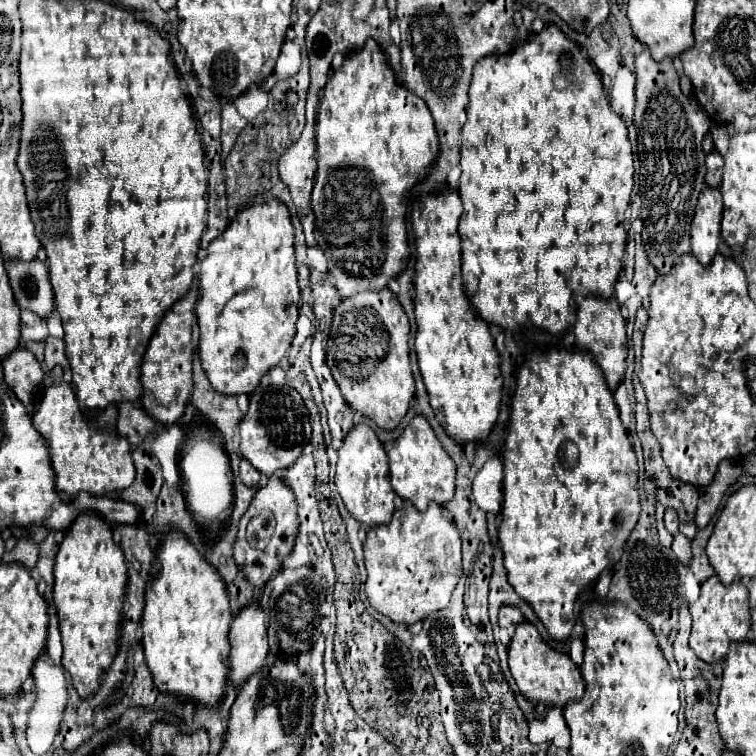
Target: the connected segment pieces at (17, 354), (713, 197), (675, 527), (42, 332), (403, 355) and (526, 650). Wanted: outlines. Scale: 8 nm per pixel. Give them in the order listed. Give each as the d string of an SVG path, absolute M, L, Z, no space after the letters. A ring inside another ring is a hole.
M25 346L15 348L9 356L1 360L1 364L3 364L5 382L15 392L15 396L25 404L27 412L33 414L39 402L41 382L45 376L41 370L41 364Z
M705 188L697 200L695 216L691 222L691 252L701 264L709 264L717 254L721 232L723 200L717 188Z
M667 508L667 510L665 510L663 522L665 522L665 528L667 528L669 534L675 536L675 534L679 532L679 518L677 518L677 512L675 512L673 508Z
M21 310L21 340L23 342L45 340L47 336L49 336L47 322L41 320L41 316L37 316L35 312Z
M389 288L381 292L365 290L347 300L341 300L341 304L333 312L331 334L327 340L327 364L341 388L343 398L353 410L363 412L365 416L375 420L379 428L385 430L393 430L401 422L415 394L415 382L409 366L409 320L403 306L397 302L395 294Z
M521 622L509 644L509 670L517 682L517 688L535 704L551 704L563 708L569 700L579 700L585 690L579 666L567 656L553 650L537 632L531 622Z

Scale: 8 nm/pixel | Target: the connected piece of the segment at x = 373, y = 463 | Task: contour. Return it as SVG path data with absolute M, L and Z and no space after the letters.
M359 422L349 430L349 436L345 436L343 446L339 448L339 460L335 468L335 486L345 508L357 522L371 528L371 526L387 524L391 520L395 512L395 492L389 480L387 454L369 424Z

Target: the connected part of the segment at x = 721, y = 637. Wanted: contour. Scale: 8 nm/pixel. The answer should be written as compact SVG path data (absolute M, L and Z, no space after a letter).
M713 574L701 584L701 594L693 606L689 606L693 628L689 646L691 650L705 662L719 662L727 656L731 642L743 642L751 628L749 616L749 590L741 580L733 580L733 584L725 586Z

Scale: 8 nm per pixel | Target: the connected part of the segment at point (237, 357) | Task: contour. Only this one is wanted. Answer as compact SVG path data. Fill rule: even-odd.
M267 200L265 204L249 204L249 208L243 208L235 220L229 222L229 226L209 244L207 254L199 262L199 302L197 302L197 324L199 324L199 358L201 366L213 384L213 388L219 394L251 394L261 376L277 366L291 346L291 340L295 336L295 322L299 316L299 284L297 284L297 268L295 268L295 250L293 250L293 224L291 216L285 204L281 200Z

